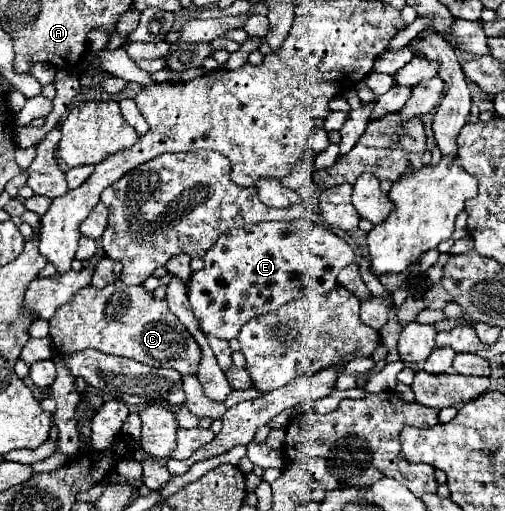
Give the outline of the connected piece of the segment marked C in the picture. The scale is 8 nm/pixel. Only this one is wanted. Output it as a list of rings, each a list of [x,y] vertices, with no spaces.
[[[114,280],[106,288],[96,290],[88,284],[48,324],[52,344],[64,356],[96,348],[104,354],[126,356],[148,366],[172,368],[182,376],[194,376],[200,368],[202,352],[194,336],[176,320],[166,300],[154,298],[144,286],[128,286],[122,280]]]

